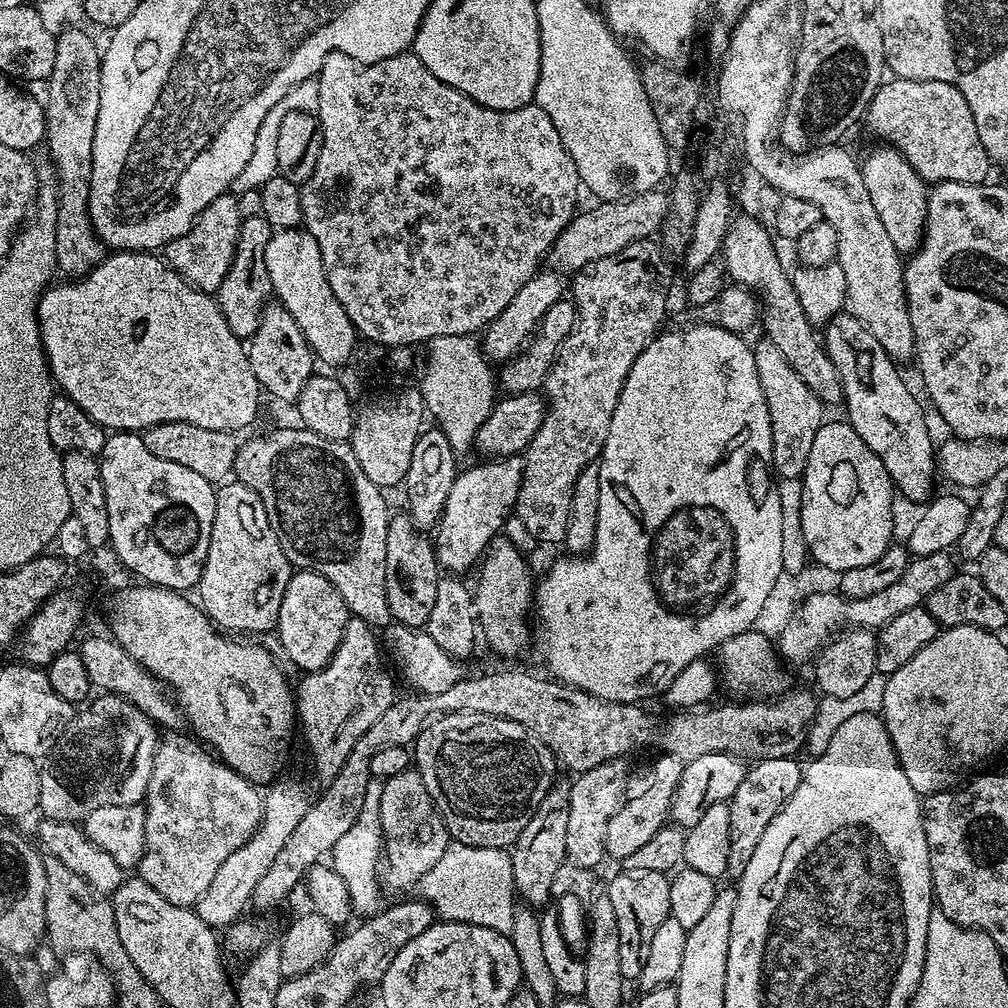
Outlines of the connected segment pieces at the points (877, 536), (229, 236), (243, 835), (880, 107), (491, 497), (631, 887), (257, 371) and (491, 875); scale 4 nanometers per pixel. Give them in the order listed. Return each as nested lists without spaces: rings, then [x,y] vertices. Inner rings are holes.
[[[825,422],[818,434],[814,434],[814,446],[810,446],[810,458],[802,479],[802,534],[806,538],[811,559],[829,568],[833,574],[858,570],[858,566],[870,566],[870,562],[878,562],[878,558],[882,558],[882,554],[893,543],[893,482],[882,459],[866,446],[849,423]]]
[[[232,194],[214,198],[214,202],[210,202],[210,206],[202,210],[202,214],[198,214],[194,226],[166,246],[168,265],[199,292],[215,294],[220,289],[222,278],[226,276],[226,270],[230,270],[230,262],[236,253],[242,223],[238,204],[237,197]]]
[[[168,734],[156,745],[154,770],[150,770],[148,793],[142,801],[146,809],[146,842],[144,856],[138,865],[139,879],[146,881],[166,902],[192,908],[210,886],[222,862],[245,844],[260,824],[264,813],[261,789],[217,758],[199,739]]]
[[[889,79],[880,85],[874,98],[868,103],[866,124],[877,136],[877,141],[896,148],[914,166],[914,170],[929,185],[942,182],[966,182],[967,184],[983,184],[989,179],[990,161],[982,146],[982,138],[978,138],[978,126],[974,126],[974,114],[970,114],[970,106],[966,106],[966,98],[954,86],[946,82],[922,82],[921,80]]]
[[[523,455],[506,456],[490,464],[476,464],[459,473],[450,486],[444,512],[434,532],[436,561],[448,574],[464,574],[472,564],[472,559],[479,557],[489,547],[488,512],[511,513],[516,507],[518,490],[522,486],[524,473]]]
[[[621,871],[606,887],[607,896],[614,906],[618,922],[618,936],[621,939],[619,965],[625,981],[635,981],[642,974],[642,966],[646,966],[646,958],[650,958],[651,942],[654,930],[669,919],[670,879],[663,872],[626,872]]]
[[[279,302],[265,305],[260,315],[258,330],[248,342],[246,351],[251,370],[258,379],[261,389],[288,404],[294,404],[309,378],[315,373],[316,357],[309,347],[296,320],[288,309]]]
[[[452,842],[433,868],[418,881],[419,888],[419,895],[432,905],[441,921],[490,927],[505,934],[514,922],[512,858],[505,849],[475,848]]]

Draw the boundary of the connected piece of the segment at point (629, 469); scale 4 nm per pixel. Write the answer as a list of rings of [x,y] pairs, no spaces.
[[[699,322],[691,325],[693,328],[680,328],[677,332],[661,331],[655,340],[652,340],[646,346],[646,350],[642,350],[642,354],[638,354],[638,358],[630,374],[626,378],[626,382],[622,386],[622,394],[618,398],[618,406],[614,406],[614,414],[610,418],[610,430],[606,434],[606,442],[604,448],[600,451],[600,481],[598,482],[598,526],[596,527],[596,537],[592,543],[592,550],[587,557],[585,564],[564,564],[560,568],[560,572],[556,568],[552,568],[548,572],[548,577],[544,581],[537,583],[534,588],[534,616],[540,619],[540,629],[535,629],[534,644],[536,640],[536,648],[540,651],[540,656],[544,659],[544,664],[548,667],[547,675],[555,678],[562,684],[567,684],[569,688],[580,688],[584,692],[590,693],[591,696],[597,696],[603,700],[609,700],[612,704],[640,704],[648,700],[651,696],[659,697],[666,692],[670,686],[670,682],[674,682],[674,678],[678,674],[682,674],[682,670],[686,670],[686,666],[690,666],[690,662],[707,657],[709,654],[715,653],[722,642],[726,642],[730,638],[734,638],[734,634],[742,634],[749,631],[753,627],[752,624],[764,612],[764,607],[768,604],[768,599],[772,596],[772,591],[776,588],[776,583],[781,583],[784,567],[782,566],[782,502],[778,498],[778,490],[774,483],[774,473],[770,467],[772,462],[772,435],[770,434],[770,414],[766,410],[766,398],[762,394],[762,386],[758,382],[758,366],[754,366],[754,354],[752,353],[753,345],[747,344],[744,341],[745,337],[739,332],[731,332],[730,330],[722,330],[713,324],[702,324]]]

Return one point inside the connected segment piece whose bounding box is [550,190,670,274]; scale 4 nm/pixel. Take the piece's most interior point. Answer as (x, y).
(598, 232)

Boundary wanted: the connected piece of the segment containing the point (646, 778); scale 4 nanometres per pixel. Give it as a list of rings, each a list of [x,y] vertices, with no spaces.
[[[667,754],[657,755],[653,764],[640,768],[631,773],[628,777],[626,802],[610,818],[606,826],[605,849],[607,855],[621,862],[627,855],[634,853],[634,850],[645,845],[654,835],[659,833],[660,828],[665,827],[672,808],[674,790],[678,788],[678,782],[684,773],[685,761],[677,756]]]

